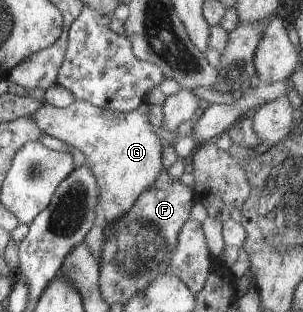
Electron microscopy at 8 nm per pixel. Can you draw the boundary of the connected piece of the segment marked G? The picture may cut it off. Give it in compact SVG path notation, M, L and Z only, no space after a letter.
M76 100L65 108L44 104L29 116L44 135L52 135L71 148L82 151L86 156L84 165L96 176L99 187L96 217L83 242L99 265L104 244L108 241L105 235L107 228L131 211L136 198L150 187L164 170L161 153L164 145L162 139L160 141L156 135L156 126L148 121L147 112L147 101L142 101L134 111L120 113L93 106L84 100Z

